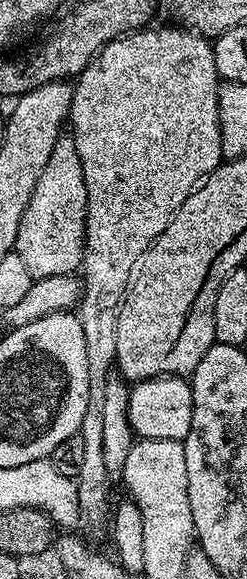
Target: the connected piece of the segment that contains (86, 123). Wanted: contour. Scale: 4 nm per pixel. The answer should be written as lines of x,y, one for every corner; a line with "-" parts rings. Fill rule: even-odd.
180,25
161,26
158,30
146,28
131,34
124,34
113,42
108,42
97,55
85,66
84,72
76,75
72,83
73,99
67,119
68,125
73,125
71,137
75,140
75,148
79,148
79,160
83,164
83,180
87,184
87,216
85,217
85,255
81,258
80,269
85,270
83,277
83,289
81,301
76,307
75,313
83,324
83,341
87,344
87,380
89,381
89,403
87,412
83,416
83,424
80,428
81,439
83,440
83,468
79,468
79,476
76,479
79,494
79,508
83,519
88,522
101,522
110,517
111,501
109,502
109,481
111,475
107,464
103,464
103,388
107,388
107,380
114,371
117,360
115,343
119,337
119,312
121,301
125,299
125,292
137,269
139,256
147,252
147,248
171,224
175,212
187,200
187,196
193,193
198,186
204,182
206,176
211,173
223,161
221,152
221,129
219,128
219,75
215,68
215,56
213,55
213,42
196,32
190,32

